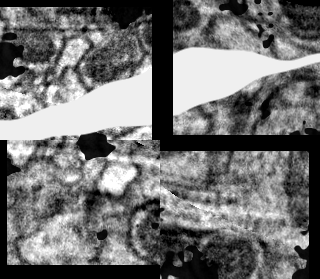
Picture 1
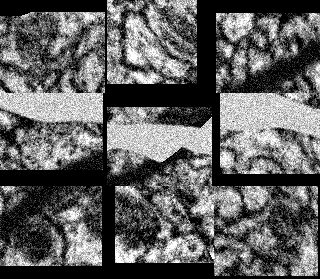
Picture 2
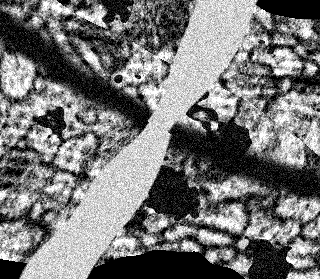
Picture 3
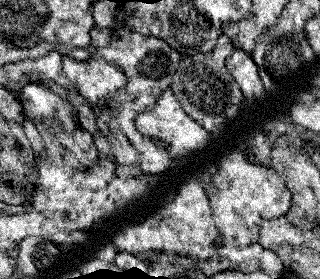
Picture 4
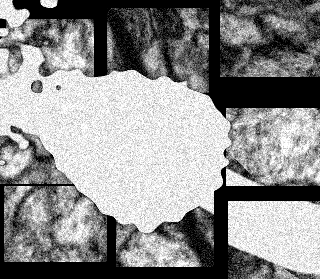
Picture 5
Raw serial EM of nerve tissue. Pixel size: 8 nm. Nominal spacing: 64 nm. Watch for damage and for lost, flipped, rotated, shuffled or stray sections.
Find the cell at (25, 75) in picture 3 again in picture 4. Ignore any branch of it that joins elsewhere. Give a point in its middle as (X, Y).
(318, 118)

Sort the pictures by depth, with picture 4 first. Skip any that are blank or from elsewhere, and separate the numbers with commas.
4, 1, 5, 3, 2

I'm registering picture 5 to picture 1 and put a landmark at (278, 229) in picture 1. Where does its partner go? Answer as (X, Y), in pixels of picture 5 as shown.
(309, 164)

